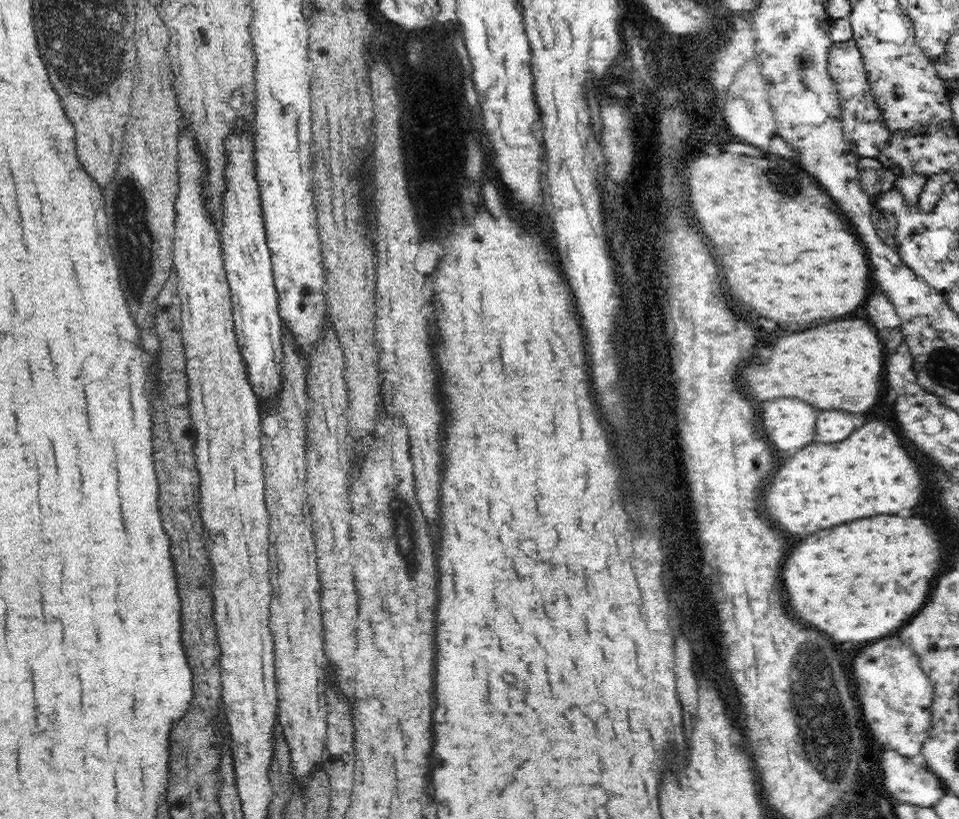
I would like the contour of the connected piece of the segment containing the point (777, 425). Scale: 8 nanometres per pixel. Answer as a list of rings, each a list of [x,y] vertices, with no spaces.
[[[776,398],[762,402],[762,410],[764,426],[780,450],[802,450],[816,441],[820,408],[812,406],[812,402],[802,402],[800,398]]]

